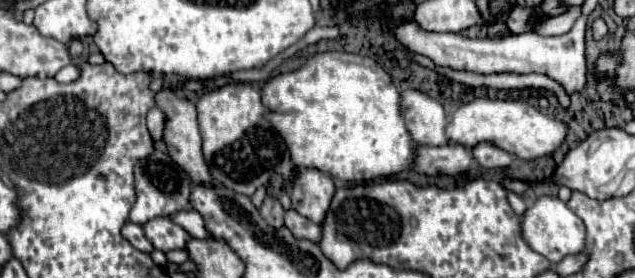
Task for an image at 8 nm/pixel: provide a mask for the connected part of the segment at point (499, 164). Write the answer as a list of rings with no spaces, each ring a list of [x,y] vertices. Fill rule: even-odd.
[[[487,141],[477,143],[473,147],[473,157],[485,169],[505,169],[513,161],[513,157],[507,151],[499,149],[499,147],[495,147],[493,143],[487,143]]]

